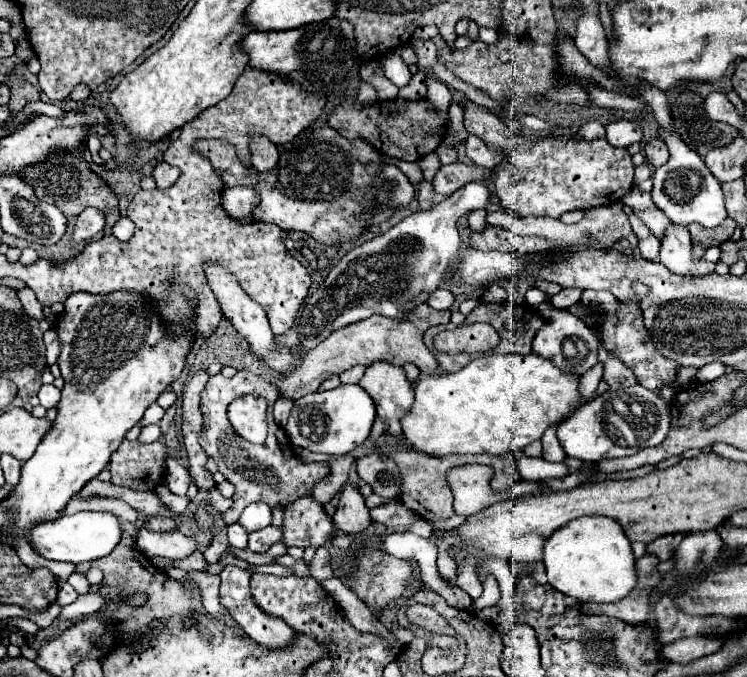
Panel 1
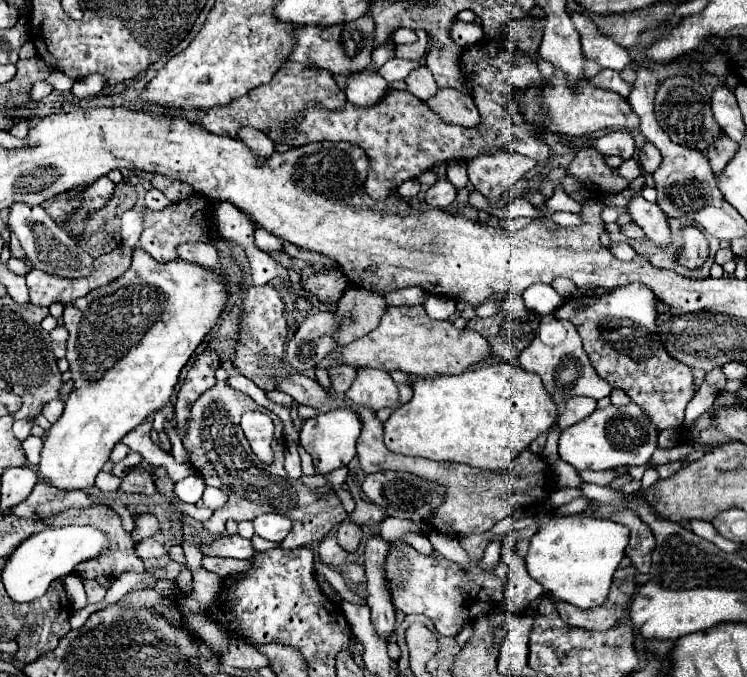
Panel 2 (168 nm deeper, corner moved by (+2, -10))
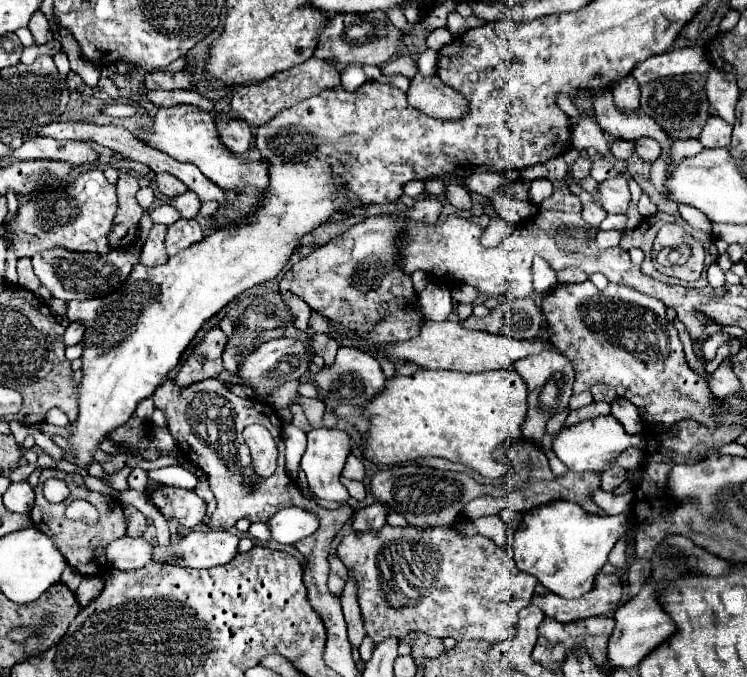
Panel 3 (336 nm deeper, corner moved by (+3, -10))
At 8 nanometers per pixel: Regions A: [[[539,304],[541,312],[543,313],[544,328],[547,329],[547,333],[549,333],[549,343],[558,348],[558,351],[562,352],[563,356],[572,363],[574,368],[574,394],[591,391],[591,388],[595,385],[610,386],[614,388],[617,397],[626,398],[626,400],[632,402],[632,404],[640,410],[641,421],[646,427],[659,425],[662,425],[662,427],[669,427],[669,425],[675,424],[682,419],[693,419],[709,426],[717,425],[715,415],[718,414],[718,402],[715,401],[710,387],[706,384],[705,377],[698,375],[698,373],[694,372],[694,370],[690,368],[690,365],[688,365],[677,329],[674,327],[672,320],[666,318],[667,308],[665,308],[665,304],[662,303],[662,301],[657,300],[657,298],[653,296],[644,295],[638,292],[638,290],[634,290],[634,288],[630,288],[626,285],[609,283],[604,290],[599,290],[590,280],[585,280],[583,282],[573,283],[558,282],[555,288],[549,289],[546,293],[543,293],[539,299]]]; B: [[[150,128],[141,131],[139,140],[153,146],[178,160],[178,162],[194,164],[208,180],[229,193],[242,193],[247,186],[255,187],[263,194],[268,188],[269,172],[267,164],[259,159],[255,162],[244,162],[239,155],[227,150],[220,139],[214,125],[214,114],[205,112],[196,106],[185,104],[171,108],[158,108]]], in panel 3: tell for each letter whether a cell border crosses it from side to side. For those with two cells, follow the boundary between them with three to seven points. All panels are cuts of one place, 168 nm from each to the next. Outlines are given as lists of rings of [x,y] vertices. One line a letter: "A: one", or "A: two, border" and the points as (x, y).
A: one
B: one

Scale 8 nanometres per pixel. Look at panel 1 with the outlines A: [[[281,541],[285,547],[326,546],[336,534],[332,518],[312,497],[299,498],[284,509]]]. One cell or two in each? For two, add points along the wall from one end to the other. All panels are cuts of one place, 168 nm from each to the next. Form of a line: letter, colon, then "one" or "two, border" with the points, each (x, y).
A: one

